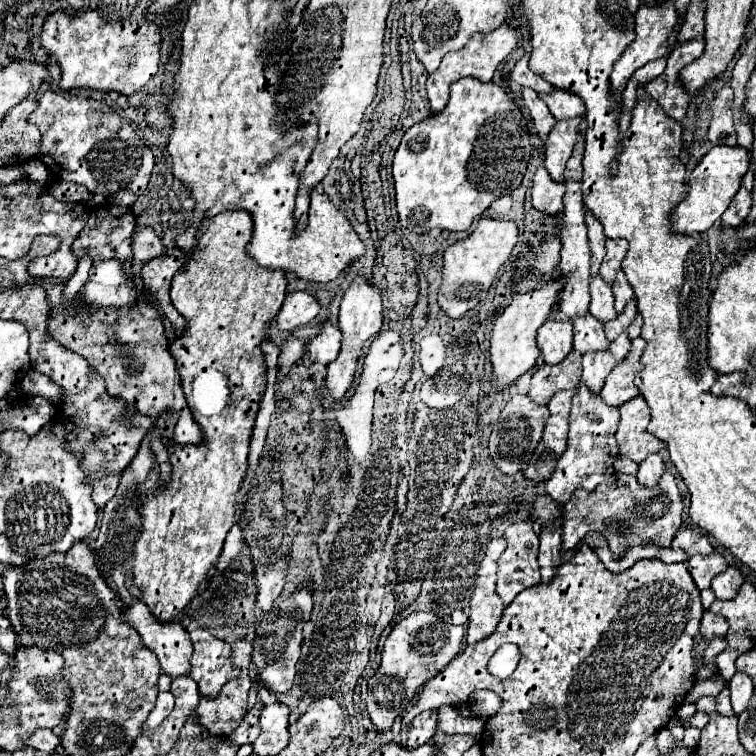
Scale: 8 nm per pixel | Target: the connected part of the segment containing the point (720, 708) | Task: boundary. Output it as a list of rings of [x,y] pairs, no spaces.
[[[726,689],[726,691],[722,691],[722,693],[716,697],[716,711],[718,711],[720,715],[734,715],[728,695],[730,695],[730,691]]]

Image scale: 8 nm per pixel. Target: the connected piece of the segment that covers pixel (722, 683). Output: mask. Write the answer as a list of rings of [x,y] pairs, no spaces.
[[[716,675],[714,679],[706,679],[706,681],[696,681],[694,687],[690,689],[690,693],[686,695],[686,701],[688,703],[694,703],[698,697],[702,695],[710,695],[710,697],[716,697],[724,687],[728,685],[726,679],[722,679],[722,675]]]

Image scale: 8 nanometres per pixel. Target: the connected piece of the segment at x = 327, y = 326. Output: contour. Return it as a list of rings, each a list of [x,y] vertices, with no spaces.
[[[324,321],[320,333],[308,343],[310,361],[320,363],[320,365],[332,363],[338,357],[338,351],[340,351],[340,337],[342,337],[342,333],[340,333],[338,325]]]

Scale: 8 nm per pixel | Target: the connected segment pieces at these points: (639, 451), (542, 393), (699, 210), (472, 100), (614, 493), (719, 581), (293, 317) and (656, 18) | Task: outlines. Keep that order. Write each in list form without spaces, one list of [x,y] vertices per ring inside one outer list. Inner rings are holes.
[[[642,395],[626,401],[626,405],[620,407],[620,425],[616,431],[620,455],[640,463],[648,453],[658,453],[660,449],[666,447],[664,441],[648,433],[646,429],[648,421],[650,421],[650,409]]]
[[[570,351],[562,363],[542,365],[532,375],[532,387],[528,391],[528,397],[540,405],[546,405],[556,391],[574,389],[582,375],[580,359],[582,355],[578,351]]]
[[[716,145],[712,147],[702,161],[694,167],[688,181],[688,195],[684,201],[680,201],[672,211],[672,231],[678,235],[694,235],[708,231],[726,211],[732,197],[736,195],[740,187],[740,179],[746,173],[750,163],[748,151],[742,147],[728,147],[728,145]]]
[[[464,77],[450,85],[450,101],[444,111],[412,125],[394,155],[392,177],[396,187],[396,205],[402,227],[412,233],[428,233],[430,229],[466,231],[492,201],[510,195],[522,181],[528,167],[530,143],[526,119],[514,105],[512,97],[494,83],[480,83]]]
[[[664,471],[662,479],[654,489],[646,489],[638,483],[634,475],[614,473],[592,493],[578,489],[570,501],[562,507],[562,551],[572,551],[586,533],[598,531],[610,541],[614,557],[640,543],[656,543],[668,547],[682,523],[682,501],[674,483],[674,475]]]
[[[728,567],[722,575],[716,575],[716,579],[712,581],[712,591],[718,599],[732,599],[740,585],[744,583],[740,571],[736,571],[734,567]]]
[[[294,291],[286,297],[282,311],[276,315],[278,329],[282,331],[292,331],[300,325],[308,325],[320,311],[318,301],[302,291]]]
[[[662,3],[658,7],[646,7],[640,5],[638,13],[636,13],[636,37],[634,41],[626,47],[626,51],[622,53],[622,57],[614,63],[614,71],[610,75],[610,95],[614,101],[618,101],[618,97],[622,95],[626,81],[632,77],[632,73],[636,69],[640,69],[642,65],[646,65],[648,61],[654,61],[658,57],[664,57],[668,53],[668,35],[676,25],[676,9],[674,3]]]

